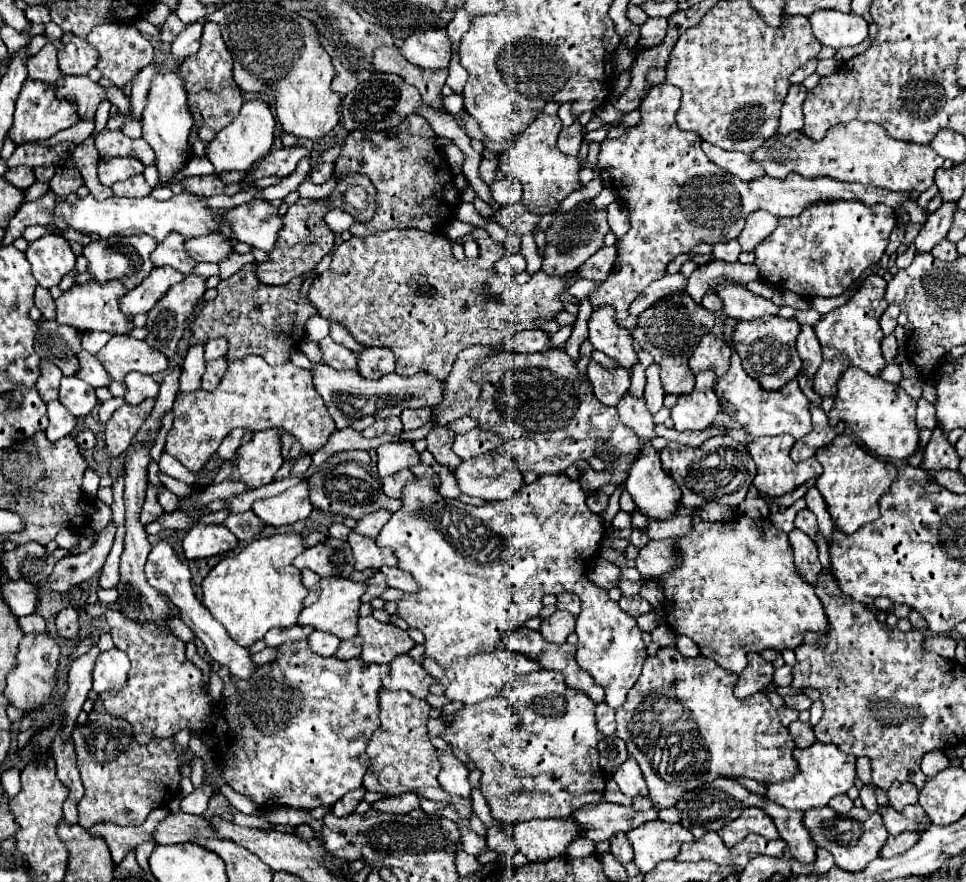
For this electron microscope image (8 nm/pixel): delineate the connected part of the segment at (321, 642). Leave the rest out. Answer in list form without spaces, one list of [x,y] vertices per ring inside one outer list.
[[[315,630],[315,632],[307,638],[307,642],[309,642],[311,652],[315,652],[315,654],[319,654],[319,656],[333,656],[341,640],[335,638],[333,634],[317,632],[317,630]]]

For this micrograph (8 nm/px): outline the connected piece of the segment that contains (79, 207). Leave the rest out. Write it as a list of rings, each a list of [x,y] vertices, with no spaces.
[[[181,192],[177,196],[173,196],[171,200],[159,202],[151,196],[145,198],[117,198],[111,196],[107,200],[97,200],[91,194],[79,198],[77,202],[59,202],[55,204],[53,212],[51,212],[53,220],[63,218],[63,222],[67,224],[67,228],[79,230],[79,232],[87,232],[87,234],[97,234],[99,238],[109,238],[113,234],[125,234],[125,230],[137,230],[143,234],[149,234],[151,238],[155,238],[157,242],[161,242],[169,232],[179,232],[185,238],[191,236],[201,236],[201,234],[209,234],[215,232],[219,228],[219,218],[217,214],[211,212],[211,208],[205,206],[205,202],[199,196]]]

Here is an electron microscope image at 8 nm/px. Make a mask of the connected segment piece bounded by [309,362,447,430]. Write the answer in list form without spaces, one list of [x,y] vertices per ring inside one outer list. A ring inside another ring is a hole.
[[[313,362],[313,368],[309,370],[313,374],[313,384],[319,396],[325,400],[325,406],[331,414],[331,418],[337,424],[337,430],[353,428],[353,430],[365,430],[379,418],[399,416],[405,408],[421,408],[421,406],[437,406],[445,398],[445,380],[439,382],[433,378],[433,374],[419,372],[413,376],[399,376],[399,374],[387,374],[379,380],[367,380],[357,370],[335,370],[327,364]],[[399,398],[395,404],[393,400]]]

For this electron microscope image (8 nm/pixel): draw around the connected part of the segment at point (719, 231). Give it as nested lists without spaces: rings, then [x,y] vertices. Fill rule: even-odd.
[[[669,83],[654,86],[641,103],[640,122],[619,138],[605,138],[597,154],[597,170],[609,172],[621,202],[629,212],[629,232],[619,238],[619,272],[607,278],[589,294],[593,308],[611,304],[617,322],[631,330],[637,316],[627,316],[627,308],[647,284],[659,280],[665,266],[679,254],[689,252],[701,242],[717,244],[737,238],[745,218],[755,210],[767,210],[775,216],[797,216],[805,206],[821,200],[861,200],[865,206],[887,204],[893,210],[903,208],[911,224],[925,226],[929,212],[905,192],[891,192],[863,184],[837,182],[831,178],[803,178],[789,174],[785,180],[757,178],[743,182],[727,170],[713,164],[701,150],[701,138],[695,132],[679,130],[675,115],[681,102],[681,90]]]

